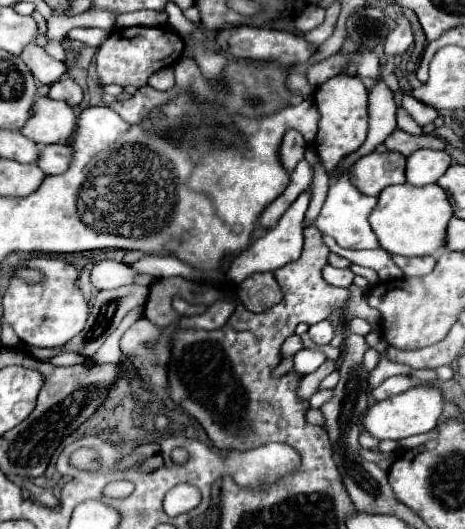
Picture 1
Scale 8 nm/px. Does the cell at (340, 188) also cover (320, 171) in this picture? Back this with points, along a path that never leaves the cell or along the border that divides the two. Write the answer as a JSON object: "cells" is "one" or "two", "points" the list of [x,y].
{"cells":"two","points":[[315,223],[317,217],[319,216],[319,213],[321,212],[321,209],[323,208],[332,178]]}

